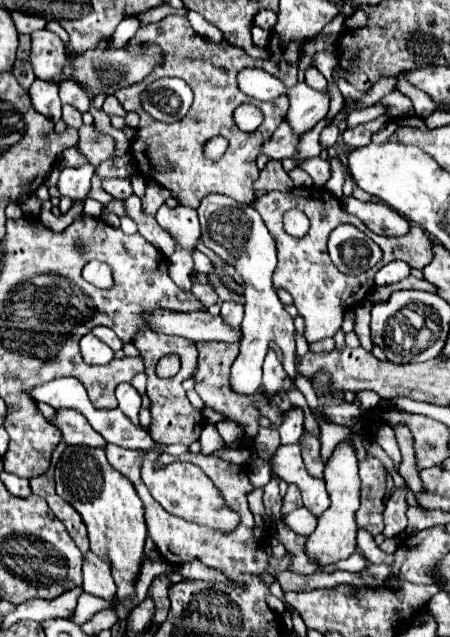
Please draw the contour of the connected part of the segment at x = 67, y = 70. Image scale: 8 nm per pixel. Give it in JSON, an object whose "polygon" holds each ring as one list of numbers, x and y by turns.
{"polygon":[[107,40,99,42,93,50,85,50,85,52,69,50,61,76,51,78,51,82,61,84,65,80,71,80,71,82,77,82,79,86,87,88,87,92,91,92,93,96,97,96,97,94,111,96,125,86,133,86,133,84,143,82,153,72,153,68,161,62,161,48,157,44,141,44,141,50,143,50,143,56,133,56,129,52,129,46,109,48]]}

